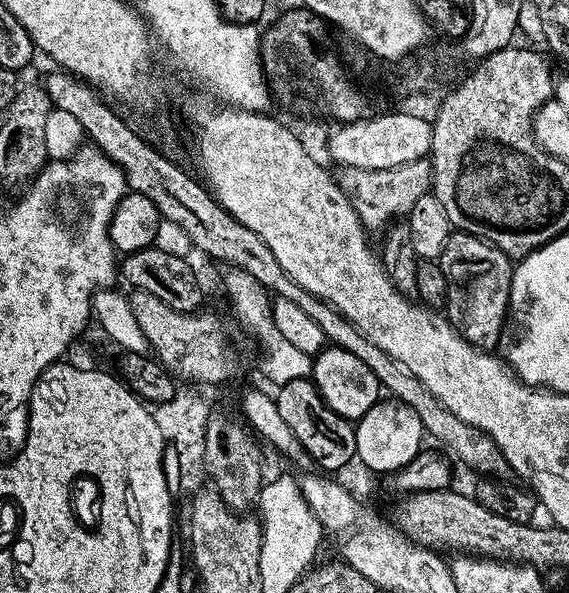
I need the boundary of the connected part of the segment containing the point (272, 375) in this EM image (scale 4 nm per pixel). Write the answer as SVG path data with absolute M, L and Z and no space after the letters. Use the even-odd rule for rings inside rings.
M244 272L233 274L235 275L227 286L227 294L231 297L231 304L240 324L259 342L263 350L263 370L266 376L275 386L289 383L290 380L310 377L313 370L312 355L298 350L279 332L274 317L271 315L273 298L268 289L249 274Z

